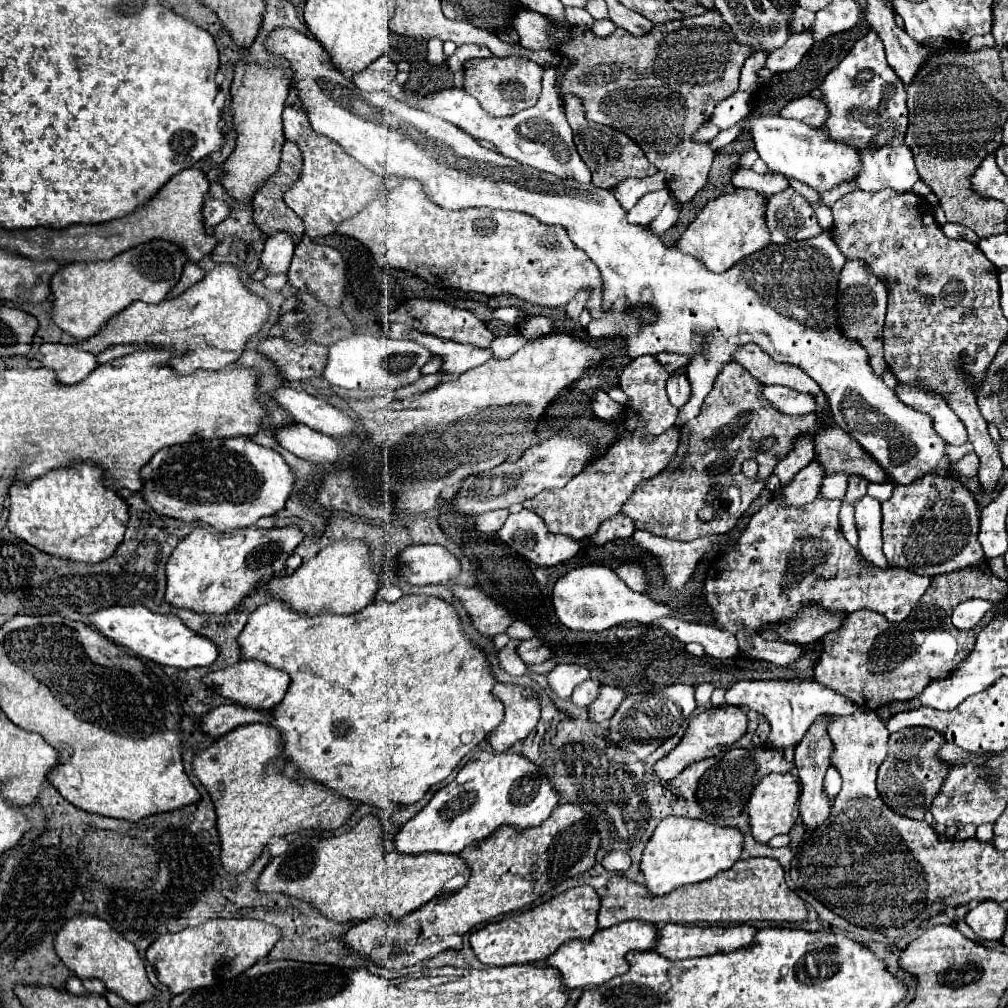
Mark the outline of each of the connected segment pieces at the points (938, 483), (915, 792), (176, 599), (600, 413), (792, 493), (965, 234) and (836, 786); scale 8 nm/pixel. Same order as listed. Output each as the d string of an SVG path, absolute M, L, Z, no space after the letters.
M924 474L908 486L896 486L890 500L882 504L882 542L884 556L892 568L906 568L920 576L938 576L952 570L960 570L984 560L982 546L978 542L978 506L974 494L954 476L948 474Z
M904 728L890 734L888 756L882 762L876 778L876 788L888 808L906 818L924 820L926 810L930 808L934 796L940 792L940 786L948 774L946 762L936 756L936 750L944 742L946 740L930 728Z
M194 528L172 552L166 564L166 594L170 606L186 608L200 614L226 614L244 596L256 590L256 584L266 582L278 574L286 558L302 542L304 534L298 528L246 528L244 542L236 548L220 546L220 536L210 534L206 528Z
M598 390L594 394L594 398L592 398L592 410L602 420L616 420L622 414L624 406L616 404L614 400L610 400L610 396L604 390Z
M810 462L808 466L804 466L804 470L800 470L792 478L792 482L784 486L782 496L780 496L782 506L804 506L812 502L820 490L824 476L826 472L816 462Z
M944 224L942 230L946 232L948 238L964 238L964 240L974 242L974 244L980 242L980 238L978 238L976 232L972 232L970 228L964 228L964 226L960 226L960 224Z
M834 766L828 768L826 772L826 778L824 778L824 792L830 800L834 800L836 792L840 792L840 786L842 786L842 778L838 774L838 770L834 770Z

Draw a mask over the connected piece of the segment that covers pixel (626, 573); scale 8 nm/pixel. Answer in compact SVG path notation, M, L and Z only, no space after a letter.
M620 564L618 568L616 568L616 574L620 576L620 578L624 578L624 582L632 588L632 590L638 590L638 592L644 592L644 588L646 588L646 574L644 574L644 570L642 570L642 566L638 566L638 564Z

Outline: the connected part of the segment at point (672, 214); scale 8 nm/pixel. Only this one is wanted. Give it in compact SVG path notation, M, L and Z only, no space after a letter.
M670 198L668 204L664 206L664 210L662 210L650 224L646 224L646 228L648 228L648 230L654 230L656 234L664 234L670 226L676 224L678 212L680 212L680 204L678 204L674 198Z

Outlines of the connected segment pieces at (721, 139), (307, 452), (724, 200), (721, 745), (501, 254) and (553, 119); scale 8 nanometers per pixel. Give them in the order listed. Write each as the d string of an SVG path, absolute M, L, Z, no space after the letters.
M756 116L756 118L742 118L728 130L722 130L714 140L712 148L720 150L726 144L734 142L736 136L750 134L760 158L768 164L772 172L798 178L812 186L816 192L832 190L840 182L854 178L860 172L860 154L852 146L844 146L844 142L834 142L828 134L820 128L812 128L802 124L800 120L784 120L782 116Z
M306 424L280 426L274 430L274 436L284 450L308 462L336 462L342 452L342 446L332 436L320 434Z
M734 190L716 200L710 200L696 220L686 228L682 238L674 244L682 254L694 256L710 272L722 274L748 254L768 246L766 226L766 198L754 190Z
M730 704L716 706L716 708L710 708L698 714L688 724L688 730L682 736L680 744L670 754L666 754L662 760L658 760L654 764L654 770L660 770L662 780L672 780L678 776L678 772L688 768L692 762L698 762L698 760L704 760L704 758L710 758L710 756L716 756L728 750L734 742L738 742L746 734L746 724L748 724L746 714L738 706L730 706Z
M404 180L394 188L380 190L372 204L364 206L352 218L344 220L340 228L336 228L336 232L362 242L380 266L412 272L414 276L424 278L432 286L470 290L486 296L508 294L546 308L566 306L574 298L574 294L588 288L590 298L586 302L586 308L592 320L600 320L606 312L602 300L604 286L598 266L594 266L590 258L586 258L586 254L570 242L570 238L560 226L546 226L540 220L522 212L504 212L490 208L448 212L430 202L430 198L426 198L424 190L420 188L420 182L416 180Z
M546 68L544 80L542 80L544 88L538 102L532 108L526 108L520 114L514 114L508 118L494 118L486 114L486 110L480 108L476 98L466 96L466 92L460 88L444 88L436 92L432 98L422 98L422 100L416 98L416 108L460 126L476 140L492 142L500 154L514 158L522 164L528 164L540 172L548 172L560 178L572 178L576 182L590 182L590 168L582 162L580 154L576 152L572 130L564 114L564 102L560 92L556 92L554 82L556 82L554 68Z

